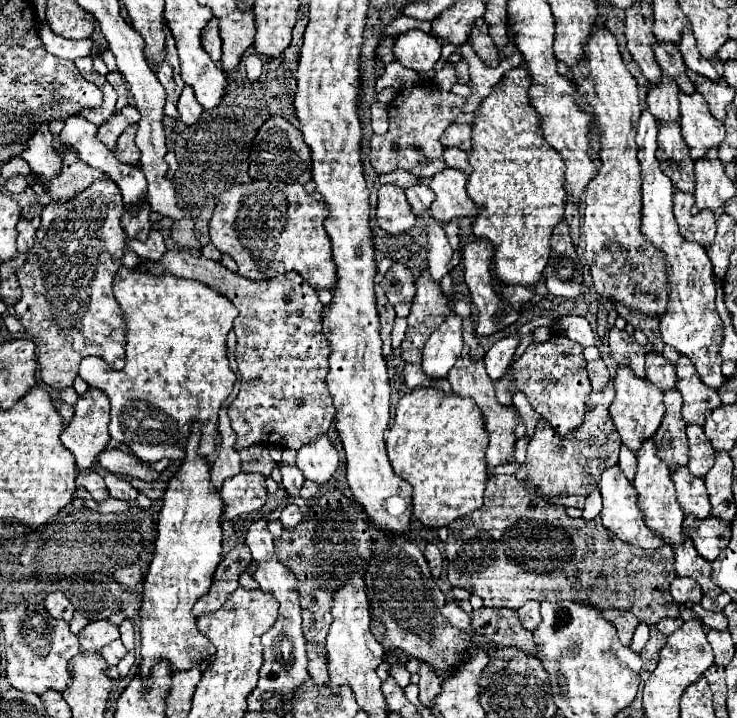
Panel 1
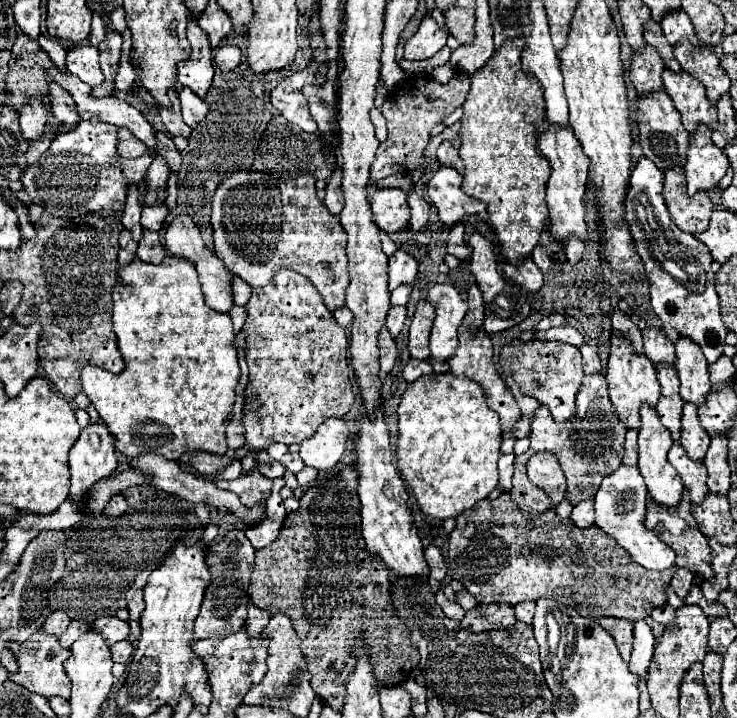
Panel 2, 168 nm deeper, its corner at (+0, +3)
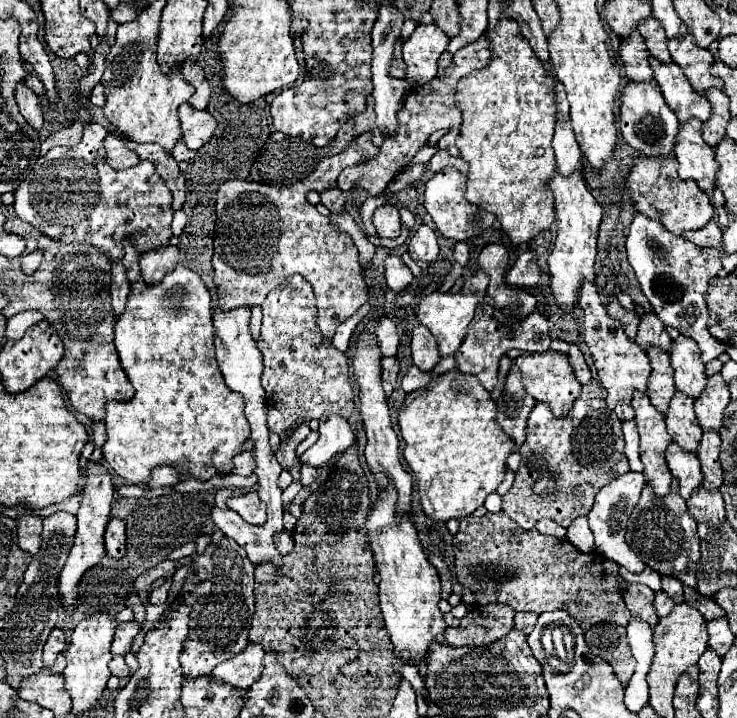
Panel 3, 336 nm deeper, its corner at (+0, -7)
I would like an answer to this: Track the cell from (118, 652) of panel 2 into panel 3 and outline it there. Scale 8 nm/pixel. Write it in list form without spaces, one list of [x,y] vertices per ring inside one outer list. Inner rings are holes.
[[[115,656],[115,658],[109,662],[109,668],[111,668],[111,674],[113,674],[113,676],[119,676],[119,678],[129,676],[129,666],[127,666],[127,662],[125,662],[123,656]]]

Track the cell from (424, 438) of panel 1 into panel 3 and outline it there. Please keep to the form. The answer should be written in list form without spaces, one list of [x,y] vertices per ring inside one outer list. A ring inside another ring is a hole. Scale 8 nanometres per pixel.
[[[459,370],[433,376],[433,380],[425,388],[407,394],[405,406],[399,412],[399,428],[405,440],[403,456],[417,480],[421,506],[429,518],[441,522],[447,522],[451,518],[465,518],[473,514],[485,502],[487,494],[495,492],[497,486],[503,482],[505,460],[513,452],[515,444],[501,430],[495,416],[497,406],[491,400],[489,392],[475,376],[461,374]]]

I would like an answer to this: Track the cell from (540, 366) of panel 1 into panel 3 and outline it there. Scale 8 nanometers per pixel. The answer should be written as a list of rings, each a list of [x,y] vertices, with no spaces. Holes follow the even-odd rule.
[[[547,350],[541,354],[525,352],[523,356],[515,358],[513,362],[519,366],[519,370],[523,374],[525,392],[531,394],[537,402],[545,402],[555,416],[559,416],[559,418],[567,416],[575,398],[579,398],[579,390],[581,390],[581,382],[575,378],[575,370],[571,370],[567,354],[553,352],[553,350]]]

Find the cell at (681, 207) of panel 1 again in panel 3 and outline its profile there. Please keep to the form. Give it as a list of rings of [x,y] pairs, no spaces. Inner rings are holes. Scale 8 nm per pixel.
[[[639,158],[631,170],[627,180],[629,194],[635,202],[635,210],[643,212],[645,216],[659,220],[671,234],[681,236],[687,230],[701,230],[713,216],[715,208],[705,192],[701,192],[695,182],[681,180],[677,176],[677,162],[675,158],[659,160],[659,158]]]

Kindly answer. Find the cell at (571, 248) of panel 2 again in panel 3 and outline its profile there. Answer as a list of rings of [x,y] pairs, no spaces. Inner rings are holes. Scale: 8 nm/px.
[[[583,282],[581,290],[579,290],[579,306],[585,312],[585,344],[589,346],[591,354],[593,354],[593,362],[597,366],[599,380],[607,390],[607,406],[613,408],[613,412],[619,416],[619,420],[623,420],[623,422],[633,420],[635,412],[633,412],[631,400],[633,400],[635,392],[641,392],[641,394],[647,392],[647,382],[651,376],[649,358],[643,350],[639,350],[639,346],[633,340],[627,338],[627,334],[623,332],[623,326],[605,312],[605,306],[599,298],[595,284]]]

